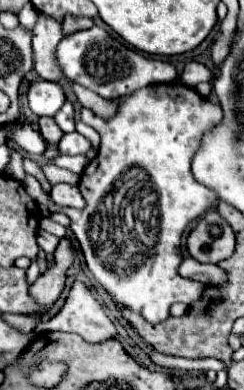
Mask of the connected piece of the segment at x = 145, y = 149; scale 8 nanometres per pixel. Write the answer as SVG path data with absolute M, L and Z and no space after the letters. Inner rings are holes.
M174 82L174 84L148 86L124 98L118 106L116 116L110 120L102 120L86 108L82 108L80 120L92 126L102 140L98 156L84 168L80 178L80 186L86 190L82 192L86 200L86 208L78 210L78 208L66 208L66 206L54 204L50 194L44 192L42 184L34 176L26 176L22 184L26 192L32 196L32 200L36 200L42 206L48 206L52 212L62 212L70 218L70 228L80 242L80 248L86 258L86 266L100 282L100 286L110 294L114 304L142 316L150 324L158 324L170 316L170 306L174 302L184 302L190 306L202 296L206 288L198 280L182 278L178 274L178 266L182 264L180 240L188 224L200 218L206 210L210 210L218 202L216 192L194 178L192 160L198 152L198 146L202 144L204 134L208 134L214 126L222 122L222 108L216 102L204 100L190 86L182 82ZM106 222L108 222L108 228L122 228L120 224L130 226L134 234L134 242L138 244L138 248L130 252L130 256L120 256L124 234L106 234Z

